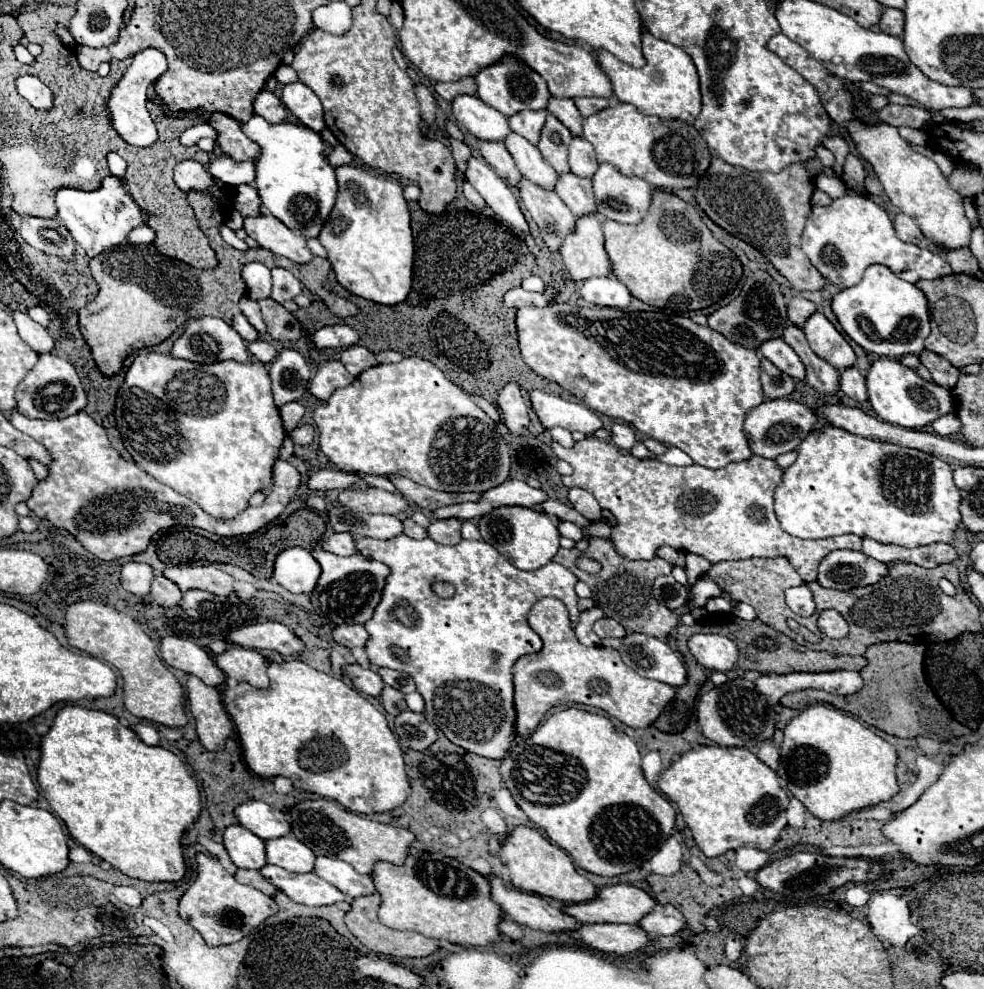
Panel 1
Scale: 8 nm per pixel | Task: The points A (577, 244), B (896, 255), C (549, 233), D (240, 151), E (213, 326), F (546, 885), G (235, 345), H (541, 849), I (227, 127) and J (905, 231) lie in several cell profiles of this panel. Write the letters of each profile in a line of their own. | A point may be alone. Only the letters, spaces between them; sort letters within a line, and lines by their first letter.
A
B
C
D I
E G
F H
J

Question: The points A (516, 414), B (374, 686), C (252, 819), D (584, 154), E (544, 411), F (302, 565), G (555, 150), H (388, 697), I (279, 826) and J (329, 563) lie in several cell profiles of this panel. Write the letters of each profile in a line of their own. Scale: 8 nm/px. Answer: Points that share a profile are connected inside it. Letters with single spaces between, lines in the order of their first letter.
A
B
C I
D
E
F
G
H
J

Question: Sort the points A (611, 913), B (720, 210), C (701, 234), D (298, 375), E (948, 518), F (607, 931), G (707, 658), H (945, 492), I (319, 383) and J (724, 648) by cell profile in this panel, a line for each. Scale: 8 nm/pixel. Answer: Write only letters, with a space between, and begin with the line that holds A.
A
B
C
D
E H
F
G J
I

